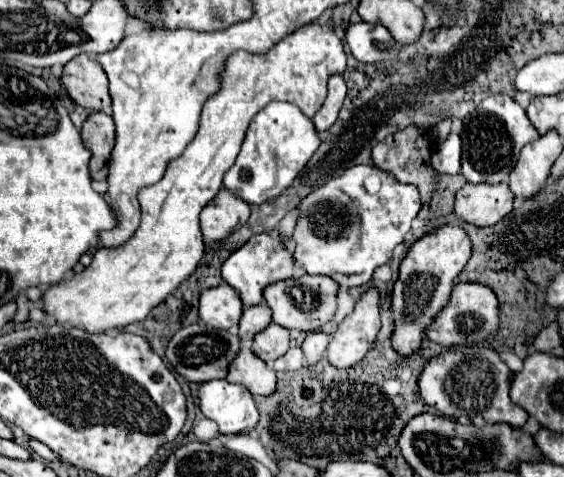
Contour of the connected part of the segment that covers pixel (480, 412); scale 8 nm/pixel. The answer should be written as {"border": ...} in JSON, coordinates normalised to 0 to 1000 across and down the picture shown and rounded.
{"border":[[[812,725],[777,751],[766,751],[741,797],[741,813],[755,847],[791,868],[794,876],[840,876],[855,872],[862,885],[897,885],[911,897],[933,889],[936,868],[904,839],[908,780],[887,755],[887,746],[858,725]]]}

